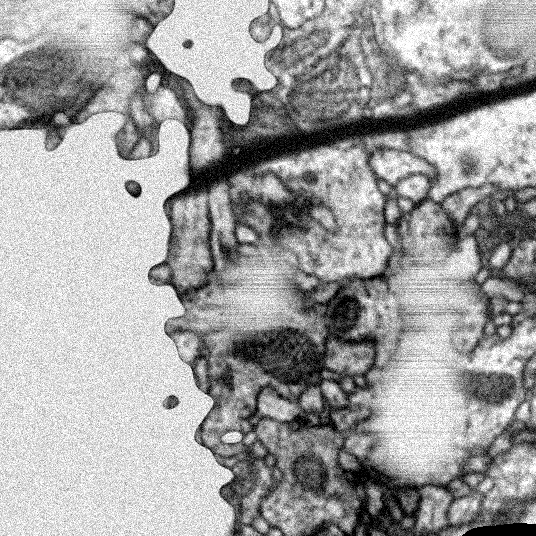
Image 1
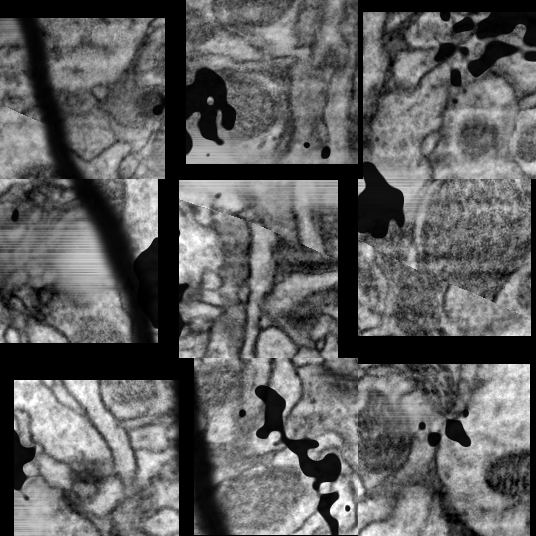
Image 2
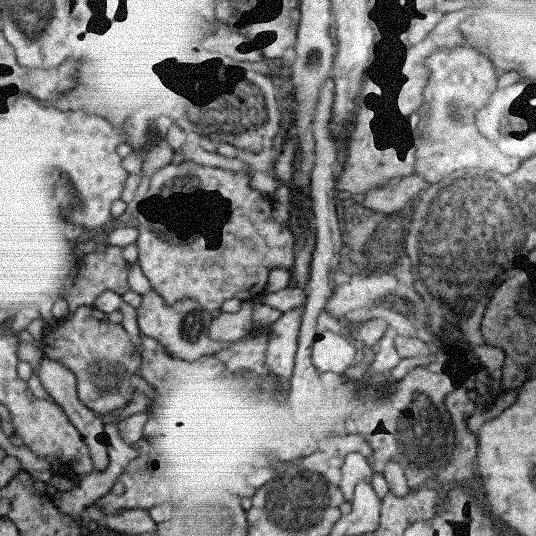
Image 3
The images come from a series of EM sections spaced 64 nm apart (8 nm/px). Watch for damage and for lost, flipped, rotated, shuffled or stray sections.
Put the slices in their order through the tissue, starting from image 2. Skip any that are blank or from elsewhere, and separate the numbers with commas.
2, 3, 1

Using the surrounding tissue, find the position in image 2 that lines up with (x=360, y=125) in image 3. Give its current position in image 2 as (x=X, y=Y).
(x=376, y=149)

